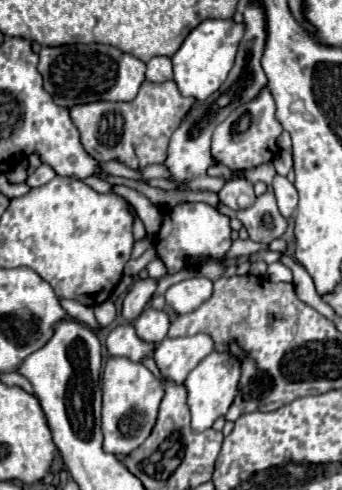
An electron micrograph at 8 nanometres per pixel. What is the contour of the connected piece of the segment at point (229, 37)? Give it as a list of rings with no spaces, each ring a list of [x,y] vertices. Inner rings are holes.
[[[204,20],[200,22],[182,42],[178,52],[172,56],[174,82],[184,96],[196,100],[206,100],[212,96],[226,80],[230,68],[234,66],[234,56],[238,52],[238,40],[242,40],[242,22],[230,20]]]

